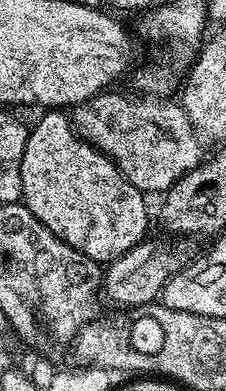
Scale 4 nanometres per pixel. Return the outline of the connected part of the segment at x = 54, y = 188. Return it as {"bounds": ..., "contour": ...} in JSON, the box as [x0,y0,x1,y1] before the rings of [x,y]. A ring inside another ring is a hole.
{"bounds":[22,109,148,265],"contour":[[[48,109],[36,124],[31,124],[26,149],[22,153],[22,189],[24,206],[46,225],[60,240],[90,257],[95,263],[107,265],[122,257],[139,243],[145,242],[148,231],[148,207],[144,204],[145,192],[126,181],[113,159],[103,155],[76,134],[72,120],[63,110]]]}

